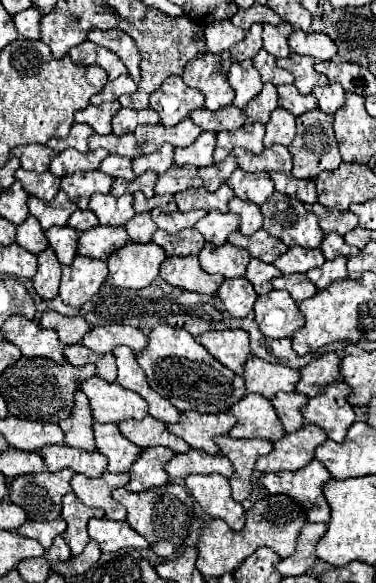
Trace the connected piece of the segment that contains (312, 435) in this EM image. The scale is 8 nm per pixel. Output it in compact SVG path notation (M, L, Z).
M305 425L295 433L285 435L281 441L273 443L273 451L257 459L257 471L277 473L277 471L299 471L313 461L315 447L327 441L327 435L317 425Z

